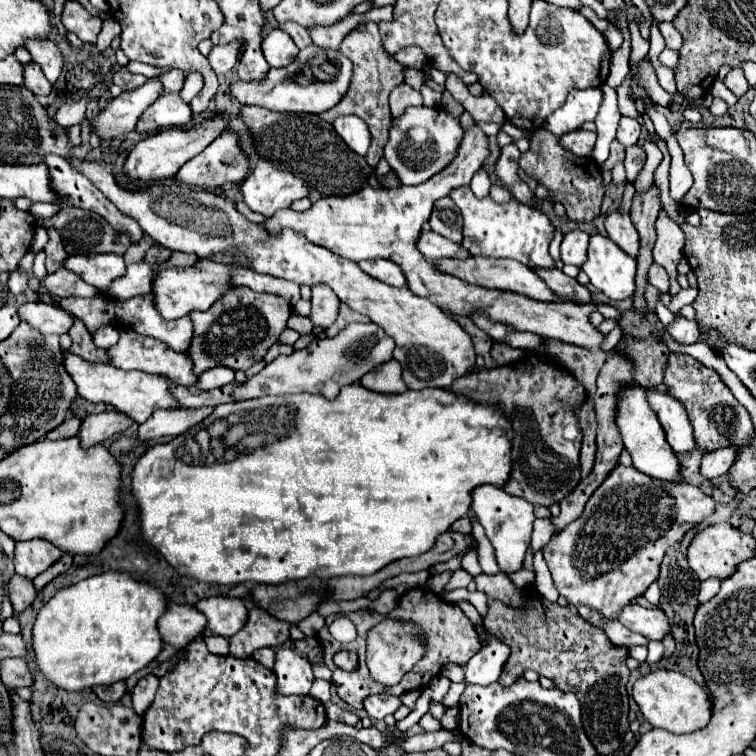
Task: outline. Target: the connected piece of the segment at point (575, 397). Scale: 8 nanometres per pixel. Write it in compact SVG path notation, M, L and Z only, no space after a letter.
M526 353L516 363L502 365L496 369L480 369L456 379L450 387L454 393L464 393L476 403L500 403L504 413L514 427L514 447L512 447L512 477L504 485L510 495L522 497L532 505L550 507L560 503L576 485L580 483L580 439L564 439L564 429L576 425L578 419L574 409L584 403L586 391L564 369L556 369L552 363L544 361L538 353Z

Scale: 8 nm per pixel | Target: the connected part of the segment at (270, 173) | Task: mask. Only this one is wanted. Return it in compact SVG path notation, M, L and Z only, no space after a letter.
M260 159L256 169L242 183L244 203L266 217L272 217L278 209L290 207L296 199L308 197L308 193L310 185L306 181L276 169L266 159Z

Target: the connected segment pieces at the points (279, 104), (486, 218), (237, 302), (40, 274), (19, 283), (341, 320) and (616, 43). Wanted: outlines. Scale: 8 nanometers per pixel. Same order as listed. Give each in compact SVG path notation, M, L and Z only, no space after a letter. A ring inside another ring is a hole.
M312 43L310 47L302 49L296 61L286 69L270 69L268 77L260 83L238 81L230 87L230 95L242 105L258 105L270 111L284 111L284 113L320 115L322 111L332 109L344 97L350 85L350 77L352 77L352 61L348 57L344 57L338 49L332 49L332 57L330 57L326 49ZM324 67L328 67L328 71Z
M470 187L452 189L450 199L458 205L462 219L464 219L462 247L468 249L472 255L498 257L498 259L510 257L532 269L554 267L554 259L548 253L548 245L554 237L554 227L542 211L536 211L514 199L510 199L508 203L496 203L490 195L478 199L478 197L474 197Z
M234 287L208 311L192 311L190 317L194 321L194 339L188 355L194 361L194 373L200 375L216 365L224 365L234 371L246 371L248 367L258 363L278 341L280 333L286 329L290 315L292 309L288 301L278 295L254 293L248 287Z
M44 250L38 252L33 262L33 273L39 279L43 279L48 273L45 266L46 254Z
M26 271L10 273L8 287L10 287L10 293L12 293L12 295L20 295L20 293L24 293L26 287L28 287L28 273L26 273Z
M340 305L340 313L338 313L338 319L326 329L326 335L328 337L334 337L336 333L340 333L350 321L370 321L368 317L364 317L364 315L360 315L360 313L356 313L356 311L352 311L352 309L348 309L348 305Z
M608 21L608 31L606 31L606 41L608 41L608 45L610 45L610 49L612 51L616 51L620 45L622 45L622 33L616 29L616 25L612 23L612 21Z

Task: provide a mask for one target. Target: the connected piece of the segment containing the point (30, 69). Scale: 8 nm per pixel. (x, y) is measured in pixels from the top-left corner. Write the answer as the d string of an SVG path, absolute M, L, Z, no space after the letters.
M36 63L24 65L24 85L34 93L34 95L50 95L52 93L52 83L44 77L42 69Z

